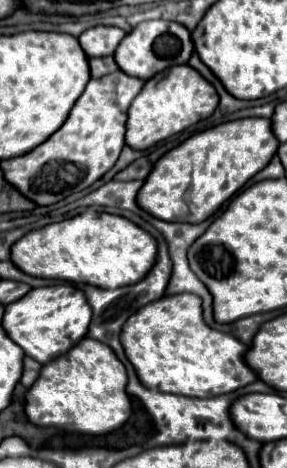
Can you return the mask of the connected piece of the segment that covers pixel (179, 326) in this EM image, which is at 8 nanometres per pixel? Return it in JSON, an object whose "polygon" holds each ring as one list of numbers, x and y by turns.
{"polygon":[[183,293,145,305,129,317,121,339,141,383,149,389,187,397,211,397,257,381,257,373,245,363,249,347,231,333,211,329,203,321,203,301,197,295]]}

